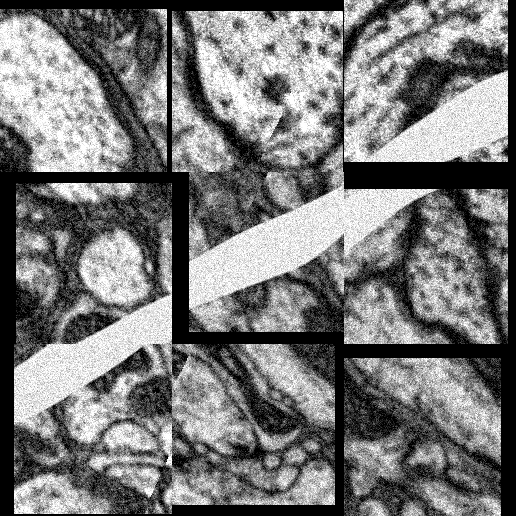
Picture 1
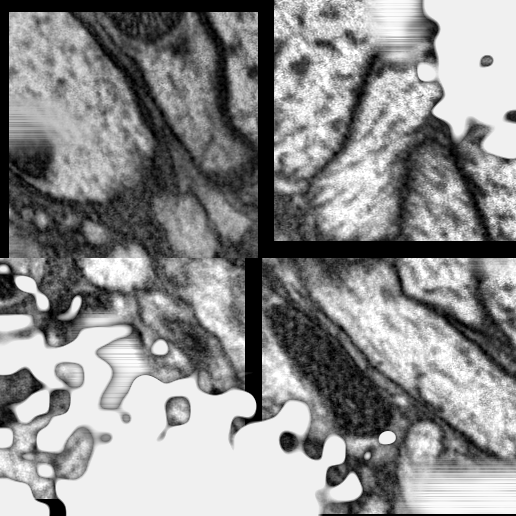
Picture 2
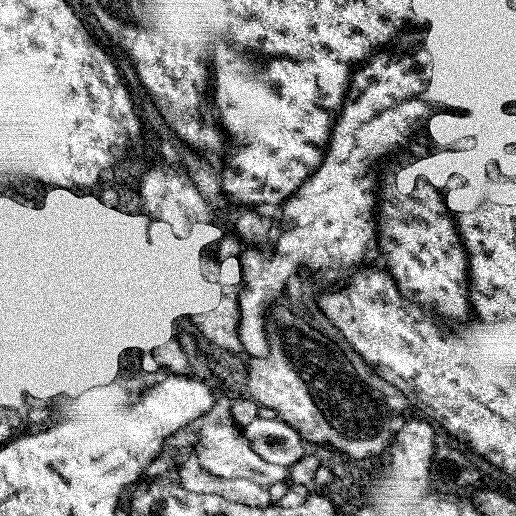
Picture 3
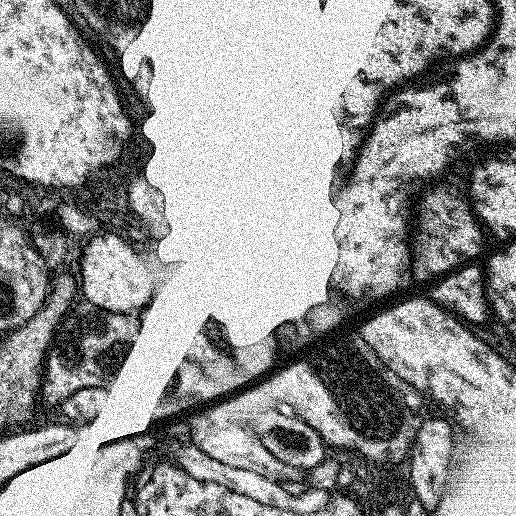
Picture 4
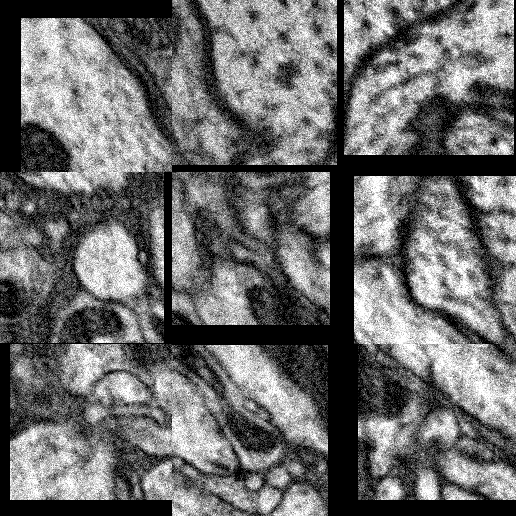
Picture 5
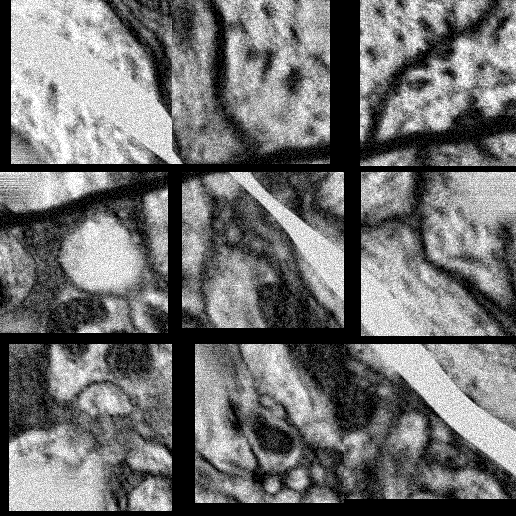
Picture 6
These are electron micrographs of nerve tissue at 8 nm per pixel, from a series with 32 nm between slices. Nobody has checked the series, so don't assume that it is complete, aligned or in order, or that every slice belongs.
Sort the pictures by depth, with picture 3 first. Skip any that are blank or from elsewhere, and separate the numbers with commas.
3, 4, 2, 6, 5, 1

